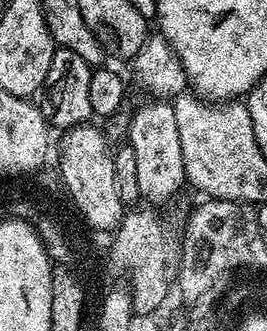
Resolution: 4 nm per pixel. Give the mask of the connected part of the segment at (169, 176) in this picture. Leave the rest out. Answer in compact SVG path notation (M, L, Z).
M149 100L133 114L129 124L127 145L135 152L135 165L139 179L139 192L146 203L169 202L181 189L186 189L187 179L183 168L183 147L179 144L179 127L175 121L175 108L169 100Z

